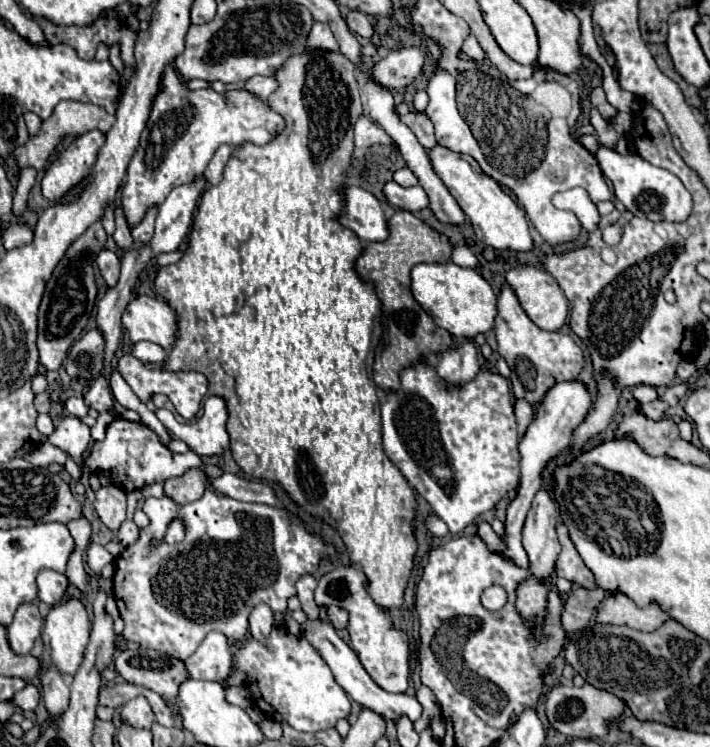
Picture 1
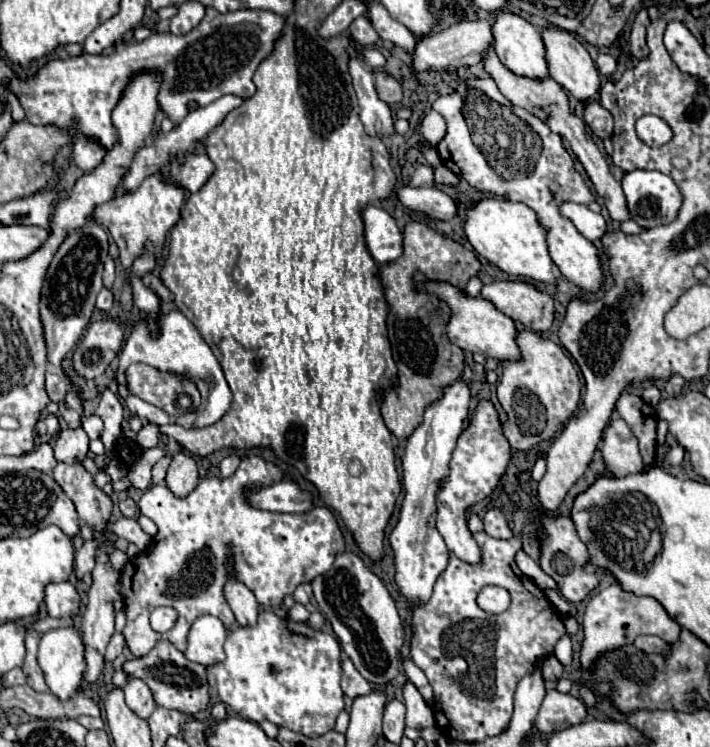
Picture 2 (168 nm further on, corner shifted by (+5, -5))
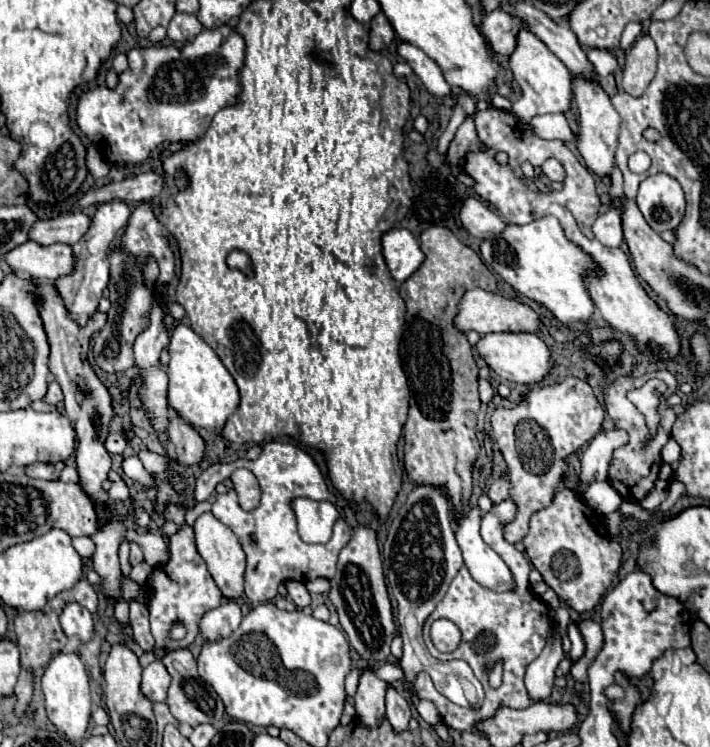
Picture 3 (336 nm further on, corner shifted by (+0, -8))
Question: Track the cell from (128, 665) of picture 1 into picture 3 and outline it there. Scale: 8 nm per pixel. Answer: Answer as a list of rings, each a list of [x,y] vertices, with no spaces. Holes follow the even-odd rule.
[[[173,650],[173,652],[163,656],[163,662],[167,664],[167,670],[173,676],[169,696],[167,696],[167,704],[171,708],[171,714],[181,724],[189,724],[193,728],[199,726],[199,724],[221,724],[223,716],[225,716],[223,702],[219,700],[219,696],[211,688],[211,684],[205,684],[203,680],[199,680],[197,662],[195,662],[193,654],[189,650]]]

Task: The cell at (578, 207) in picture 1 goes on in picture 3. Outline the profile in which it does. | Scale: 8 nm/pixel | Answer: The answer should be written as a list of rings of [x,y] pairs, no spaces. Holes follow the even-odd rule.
[[[621,206],[599,216],[597,222],[593,224],[595,238],[605,246],[621,246],[621,242],[623,242],[623,226],[621,226],[623,222],[621,220],[623,220]]]

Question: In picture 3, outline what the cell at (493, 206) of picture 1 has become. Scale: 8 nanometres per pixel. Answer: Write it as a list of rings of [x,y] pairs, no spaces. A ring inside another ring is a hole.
[[[553,216],[525,226],[509,224],[495,240],[481,242],[481,256],[503,282],[529,300],[545,306],[559,322],[589,322],[595,314],[595,302],[585,286],[587,276],[599,276],[599,264],[575,242],[571,242]]]

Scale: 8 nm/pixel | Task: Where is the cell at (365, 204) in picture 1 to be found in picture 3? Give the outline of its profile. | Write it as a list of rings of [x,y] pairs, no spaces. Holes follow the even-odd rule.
[[[393,228],[383,236],[383,256],[397,284],[403,284],[423,264],[425,254],[419,240],[405,228]]]

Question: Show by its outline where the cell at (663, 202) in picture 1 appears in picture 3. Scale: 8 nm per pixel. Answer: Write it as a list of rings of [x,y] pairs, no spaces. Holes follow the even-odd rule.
[[[669,174],[647,176],[639,186],[637,206],[655,232],[675,230],[685,216],[683,188]]]

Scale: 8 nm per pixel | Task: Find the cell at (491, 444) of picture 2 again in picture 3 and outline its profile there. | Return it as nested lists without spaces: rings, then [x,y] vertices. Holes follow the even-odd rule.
[[[465,516],[455,528],[465,566],[481,586],[493,592],[509,592],[515,588],[513,574],[501,556],[483,542],[479,534],[479,522],[481,516]]]

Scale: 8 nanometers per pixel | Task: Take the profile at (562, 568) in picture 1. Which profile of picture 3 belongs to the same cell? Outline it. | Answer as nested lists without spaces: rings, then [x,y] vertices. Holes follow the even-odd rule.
[[[561,488],[551,506],[531,516],[531,528],[523,538],[523,544],[529,560],[549,588],[553,588],[557,596],[579,614],[589,612],[599,604],[607,588],[613,584],[623,558],[623,548],[609,534],[605,516],[589,508],[585,500],[569,488]]]

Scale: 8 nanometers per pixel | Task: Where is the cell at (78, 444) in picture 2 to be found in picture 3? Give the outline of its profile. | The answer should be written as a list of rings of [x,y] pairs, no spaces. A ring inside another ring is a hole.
[[[75,457],[69,458],[65,464],[66,467],[59,473],[59,479],[67,483],[78,483],[80,478],[76,470]]]

